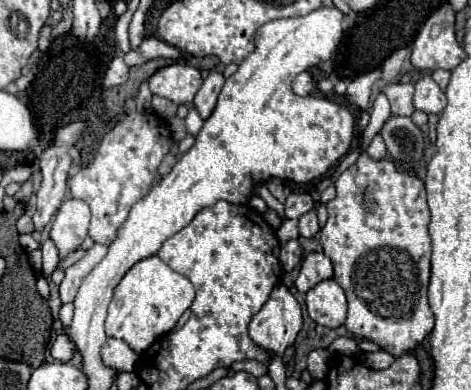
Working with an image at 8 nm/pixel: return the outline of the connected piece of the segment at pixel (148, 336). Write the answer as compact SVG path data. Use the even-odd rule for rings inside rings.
M157 255L135 263L117 285L115 295L109 303L105 331L109 337L123 339L137 355L141 355L153 341L169 333L177 319L191 307L195 299L193 283L181 273L173 271Z

